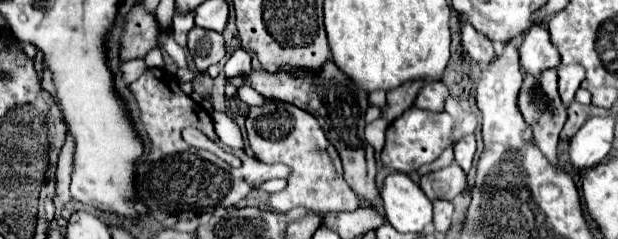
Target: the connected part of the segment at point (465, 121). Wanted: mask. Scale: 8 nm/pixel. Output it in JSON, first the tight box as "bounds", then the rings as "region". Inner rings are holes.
{"bounds":[446,98,476,144],"region":[[[454,98],[446,100],[446,112],[454,118],[454,144],[466,134],[472,134],[476,128],[476,118],[472,112],[466,112]]]}

